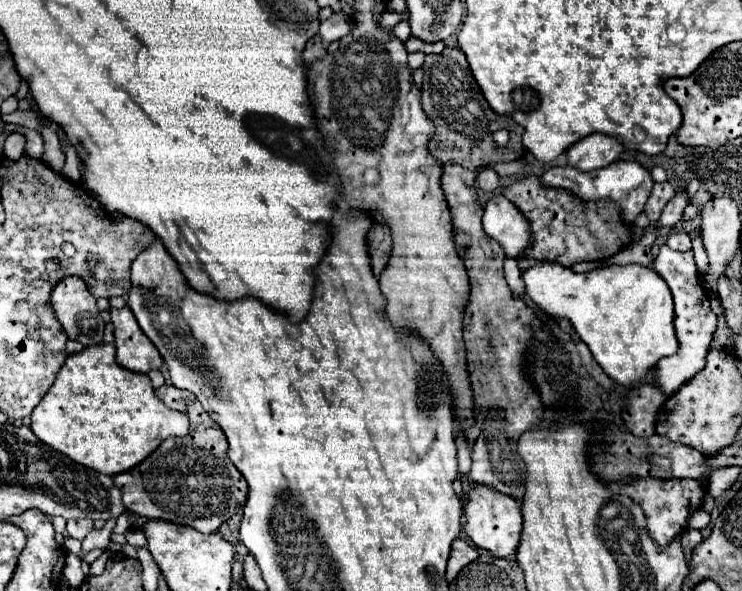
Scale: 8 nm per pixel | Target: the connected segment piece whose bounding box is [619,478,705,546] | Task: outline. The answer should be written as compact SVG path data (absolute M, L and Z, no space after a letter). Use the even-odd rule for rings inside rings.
M645 478L625 484L619 492L633 498L637 504L641 504L645 518L647 518L647 530L651 538L665 546L671 538L681 534L687 528L687 518L691 512L701 508L701 500L705 494L705 484L697 484L697 480L667 480L667 482L655 482L655 488L649 488L649 494L645 494Z

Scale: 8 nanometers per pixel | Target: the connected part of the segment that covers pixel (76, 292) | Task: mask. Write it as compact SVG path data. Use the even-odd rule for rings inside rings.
M77 276L63 278L55 286L51 302L63 330L71 340L79 340L83 346L103 342L105 322L85 280Z

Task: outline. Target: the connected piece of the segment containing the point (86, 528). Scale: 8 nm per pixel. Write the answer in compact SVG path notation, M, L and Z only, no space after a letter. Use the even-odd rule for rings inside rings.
M67 520L67 534L75 540L83 540L93 530L93 520Z

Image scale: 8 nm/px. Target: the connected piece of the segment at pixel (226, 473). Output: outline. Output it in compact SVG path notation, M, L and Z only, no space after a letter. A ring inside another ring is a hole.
M163 386L155 390L155 394L167 402L177 402L177 408L193 408L191 418L195 418L195 424L199 426L185 438L165 440L151 456L141 462L141 466L115 474L113 484L123 492L123 506L143 518L169 520L191 526L205 534L215 532L219 530L221 522L241 510L245 504L247 482L227 458L227 436L223 434L221 426L213 422L213 418L201 408L199 400L191 392Z

